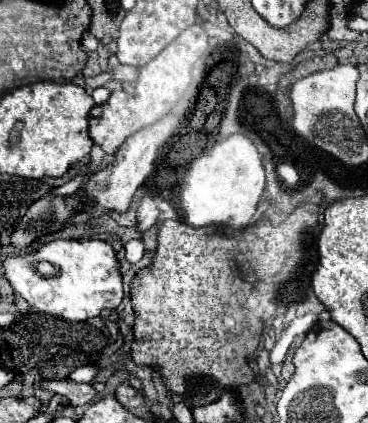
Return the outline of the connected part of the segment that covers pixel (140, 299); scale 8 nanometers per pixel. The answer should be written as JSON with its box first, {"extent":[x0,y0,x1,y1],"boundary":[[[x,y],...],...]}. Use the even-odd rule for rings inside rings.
{"extent":[130,203,319,407],"boundary":[[[305,203],[297,207],[281,225],[275,235],[275,227],[269,221],[257,223],[253,229],[221,231],[221,227],[189,227],[183,221],[165,221],[157,235],[157,253],[147,269],[141,269],[131,281],[130,298],[135,309],[131,359],[137,365],[153,367],[161,373],[161,381],[167,387],[173,403],[185,403],[187,407],[201,407],[217,401],[225,391],[249,385],[255,375],[247,363],[247,355],[253,353],[261,341],[265,321],[277,309],[279,287],[295,275],[304,264],[307,236],[319,219],[319,207]],[[193,379],[203,379],[203,387],[189,385]]]}

